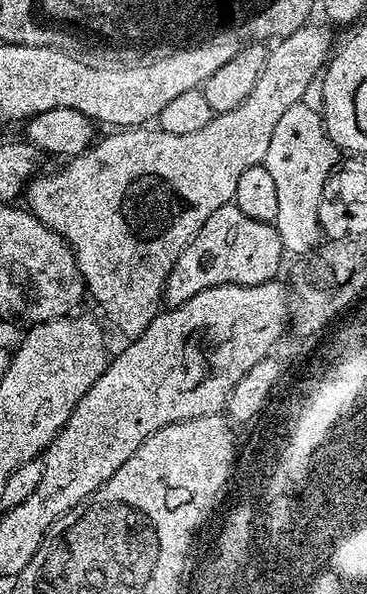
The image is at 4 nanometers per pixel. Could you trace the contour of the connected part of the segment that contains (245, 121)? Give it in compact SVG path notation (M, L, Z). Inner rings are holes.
M309 21L304 27L295 29L290 35L280 36L277 39L278 43L274 47L270 46L268 48L265 64L259 73L259 81L255 81L255 89L251 89L251 93L247 95L242 103L235 105L235 109L214 114L212 121L207 125L203 125L203 129L199 129L199 133L176 135L160 129L149 131L153 129L146 129L144 126L132 129L113 129L108 132L110 135L105 135L102 139L100 136L83 154L72 156L66 162L69 163L66 167L61 167L58 171L49 171L46 175L44 173L38 174L29 180L23 192L24 206L36 219L43 221L43 225L47 225L47 229L59 233L68 241L75 261L79 265L79 273L87 288L88 298L93 298L101 306L101 311L105 314L106 319L104 319L104 322L106 324L109 322L119 334L125 335L126 340L137 339L143 333L143 329L147 329L147 325L151 325L151 321L156 317L163 303L165 278L171 273L179 253L183 253L183 249L193 240L195 233L199 233L199 229L203 229L203 221L207 221L207 217L211 217L211 213L215 213L215 209L232 203L235 197L235 185L239 181L243 169L251 169L251 165L256 163L263 164L264 158L267 157L267 147L271 140L271 133L274 132L279 117L282 117L283 113L290 109L291 106L302 102L306 98L304 95L308 93L309 86L313 83L313 78L315 78L315 83L318 76L322 74L323 68L331 58L335 42L333 43L332 33L328 31L330 28L324 22L321 23Z

